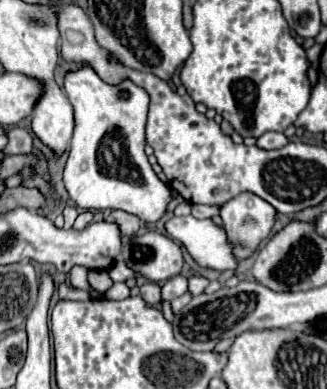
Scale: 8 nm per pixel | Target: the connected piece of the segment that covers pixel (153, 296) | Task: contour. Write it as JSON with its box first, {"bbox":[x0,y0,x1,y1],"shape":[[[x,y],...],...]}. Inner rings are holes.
{"bbox":[140,282,160,306],"shape":[[[144,282],[142,286],[140,286],[140,296],[144,298],[144,302],[146,304],[150,304],[150,306],[158,306],[160,304],[160,284],[156,284],[156,282]]]}

